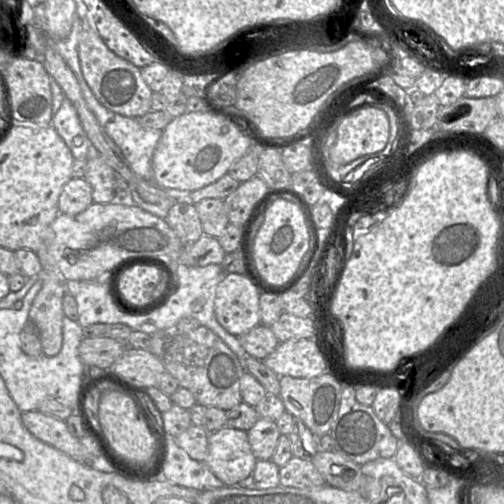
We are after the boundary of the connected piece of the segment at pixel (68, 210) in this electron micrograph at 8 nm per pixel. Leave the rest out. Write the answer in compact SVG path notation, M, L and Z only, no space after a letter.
M72 178L67 182L58 199L59 213L75 216L93 203L92 188L84 178Z

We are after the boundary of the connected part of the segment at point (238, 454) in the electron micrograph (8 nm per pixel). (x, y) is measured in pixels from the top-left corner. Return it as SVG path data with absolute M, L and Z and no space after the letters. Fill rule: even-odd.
M223 427L209 433L205 463L225 486L234 486L250 476L256 461L247 431Z

